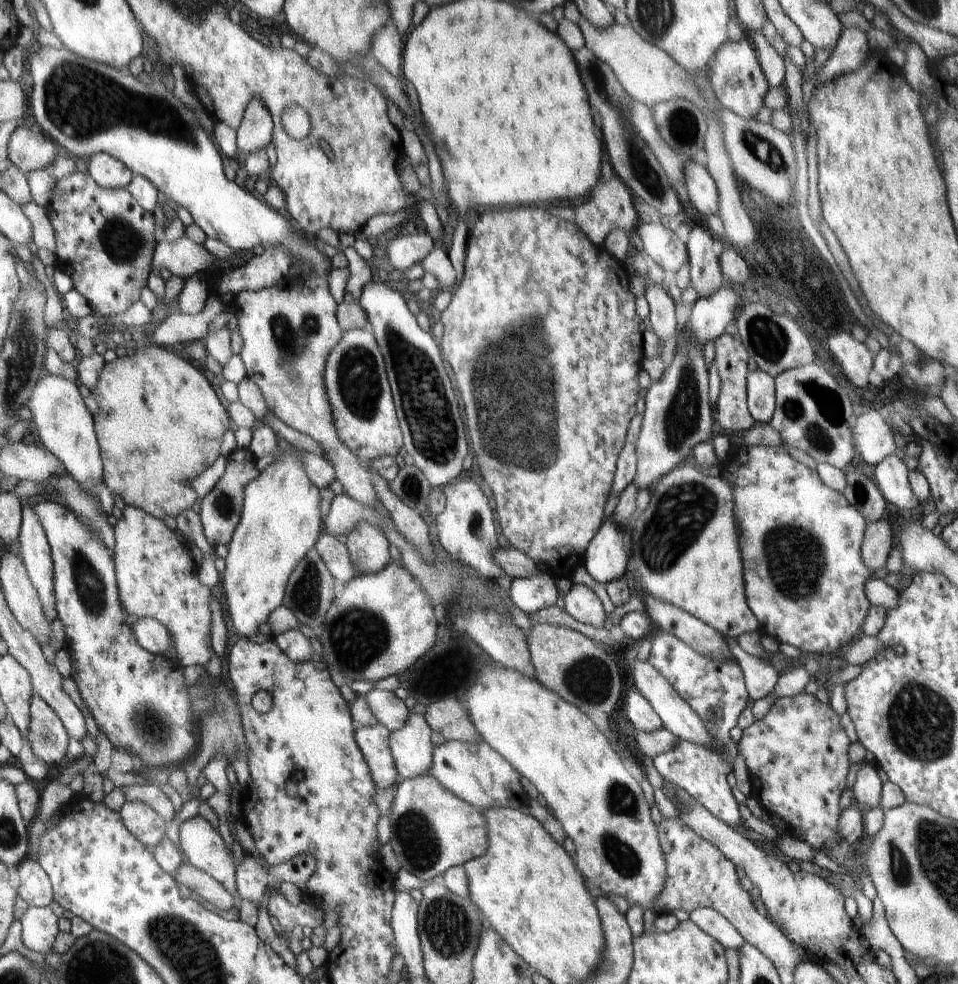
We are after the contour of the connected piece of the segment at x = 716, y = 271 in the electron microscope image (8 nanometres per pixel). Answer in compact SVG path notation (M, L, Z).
M695 226L685 243L690 263L691 286L699 298L712 296L726 283L726 278L718 266L718 258L712 252L715 239L713 236L706 228Z

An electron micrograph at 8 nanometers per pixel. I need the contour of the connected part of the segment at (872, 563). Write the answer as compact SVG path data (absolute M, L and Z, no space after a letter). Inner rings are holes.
M886 519L868 522L865 526L864 540L861 546L862 562L870 572L876 572L886 566L894 544L892 526Z

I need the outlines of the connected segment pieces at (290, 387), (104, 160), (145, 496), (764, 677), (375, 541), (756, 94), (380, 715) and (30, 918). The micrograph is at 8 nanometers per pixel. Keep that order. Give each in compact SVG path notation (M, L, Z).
M289 274L276 286L239 291L232 309L238 316L238 329L243 340L240 356L247 376L262 390L270 411L284 424L308 434L324 448L324 456L332 464L344 494L366 506L376 506L376 491L370 473L354 452L340 442L328 402L326 358L344 336L336 320L336 306L338 303L330 294L326 278Z
M94 154L87 161L88 173L102 188L125 189L132 180L133 172L110 154Z
M148 343L144 348L138 348L138 350L139 352L136 352L133 356L119 357L116 358L114 362L105 362L102 370L100 370L96 388L91 392L98 403L98 412L93 414L94 428L99 442L104 469L102 480L108 487L108 490L110 490L114 497L120 496L126 506L142 509L144 512L154 516L154 518L163 521L164 518L176 518L178 514L182 514L186 509L197 508L199 499L194 488L190 486L190 482L197 476L200 476L204 470L210 468L213 462L216 462L216 458L220 456L222 436L224 436L224 432L233 427L233 425L229 414L224 407L222 407L208 379L206 379L198 369L194 368L190 362L186 362L186 360L180 356L176 356L178 353L175 353L171 348L167 350L167 348L158 346L158 344L150 346L150 343Z
M724 636L724 642L726 642L732 656L742 668L749 698L755 701L768 696L775 689L779 678L774 666L767 659L750 656L734 637Z
M358 522L354 532L350 532L345 542L357 576L378 574L394 562L388 553L388 539L372 524Z
M749 38L741 41L728 40L718 48L705 73L720 105L735 112L744 120L756 119L756 114L764 106L764 96L769 89L754 50Z
M371 687L362 694L368 708L376 716L377 722L385 726L389 732L398 732L404 728L410 711L404 701L398 699L392 691L384 691Z
M28 907L21 924L21 939L26 948L42 954L54 952L52 947L59 928L50 907Z

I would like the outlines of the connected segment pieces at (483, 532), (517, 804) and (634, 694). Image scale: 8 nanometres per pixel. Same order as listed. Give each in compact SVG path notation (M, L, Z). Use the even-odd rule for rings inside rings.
M458 478L457 482L447 484L443 488L446 495L446 507L441 514L434 518L434 526L438 532L438 540L444 550L457 560L472 566L486 580L495 582L504 572L500 566L494 562L492 552L498 548L498 532L494 525L494 511L490 507L490 502L480 487L472 479Z
M484 740L478 744L445 741L444 744L435 746L428 775L434 776L446 790L480 810L502 807L518 809L528 814L526 802L530 797L520 784L521 775Z
M627 690L624 699L626 716L635 730L642 730L642 732L662 730L664 723L656 714L656 710L637 690Z

